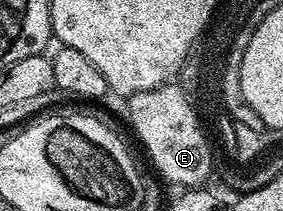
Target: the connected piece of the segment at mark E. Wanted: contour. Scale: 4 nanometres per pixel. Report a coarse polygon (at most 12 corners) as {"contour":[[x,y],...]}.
{"contour":[[182,86],[126,100],[161,178],[206,184],[211,147]]}

